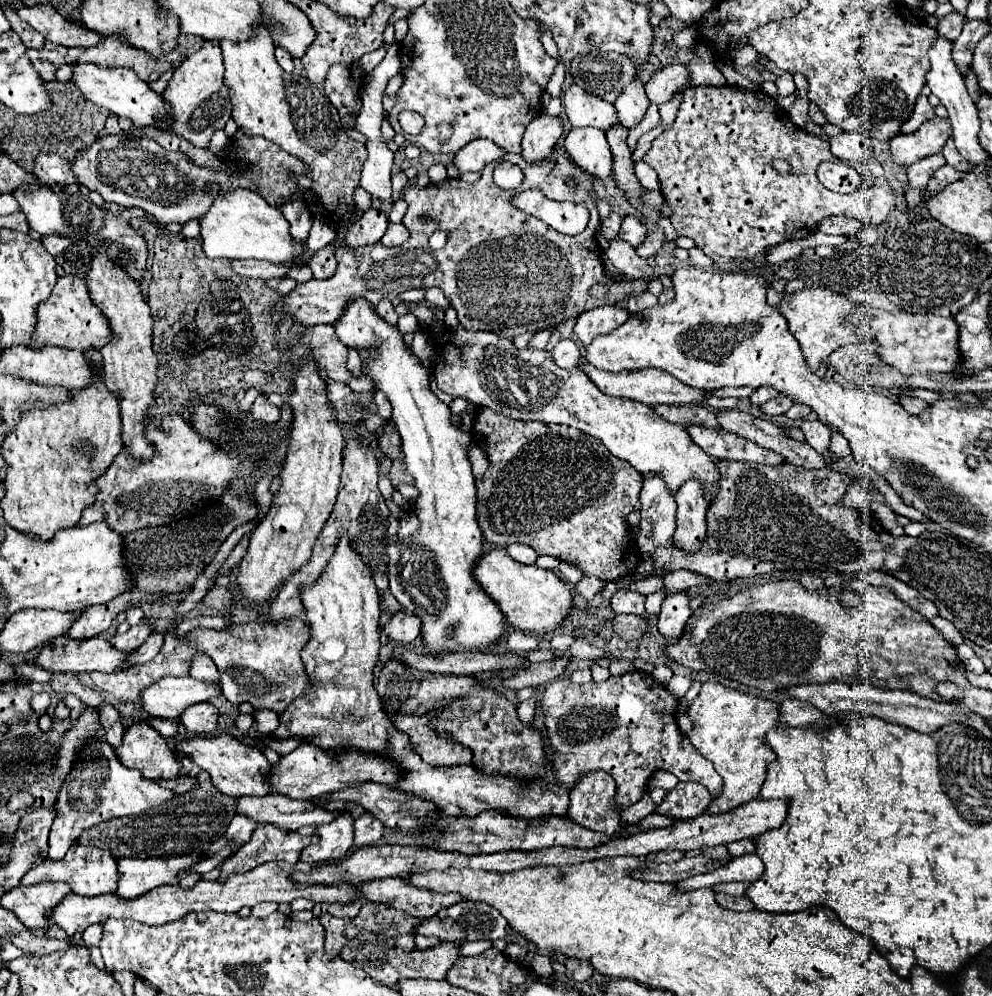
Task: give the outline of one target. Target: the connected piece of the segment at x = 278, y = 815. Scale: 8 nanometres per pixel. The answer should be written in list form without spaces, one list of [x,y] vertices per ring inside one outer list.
[[[241,796],[235,798],[235,814],[247,816],[257,824],[271,824],[283,830],[299,830],[301,826],[321,826],[335,818],[335,812],[317,808],[307,800],[289,800],[287,796]]]

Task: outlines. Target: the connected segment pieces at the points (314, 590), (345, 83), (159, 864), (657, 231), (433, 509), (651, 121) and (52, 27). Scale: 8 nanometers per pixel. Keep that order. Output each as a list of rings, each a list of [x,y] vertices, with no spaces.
[[[343,536],[317,584],[303,588],[303,606],[311,626],[311,640],[301,650],[301,660],[309,676],[309,688],[303,700],[293,700],[283,714],[279,714],[279,728],[269,734],[273,740],[301,738],[321,750],[355,748],[359,752],[373,752],[385,756],[399,768],[401,778],[393,788],[411,792],[421,800],[433,802],[449,816],[475,816],[483,810],[501,810],[515,816],[537,818],[547,814],[565,814],[569,794],[559,784],[549,782],[521,782],[505,776],[485,776],[473,766],[429,766],[409,746],[409,736],[395,728],[381,708],[381,700],[373,686],[373,666],[379,654],[379,592],[361,562]]]
[[[335,64],[333,68],[329,68],[323,86],[331,104],[339,110],[343,124],[351,128],[361,108],[361,102],[357,98],[357,84],[351,80],[349,68],[343,64]]]
[[[185,854],[185,856],[173,856],[173,858],[121,858],[117,862],[119,870],[119,882],[115,896],[123,900],[131,900],[137,896],[143,896],[145,892],[165,886],[165,884],[177,884],[177,876],[181,870],[189,868],[199,860],[199,854]]]
[[[653,228],[653,232],[647,234],[645,242],[639,244],[635,250],[637,250],[637,256],[649,260],[651,256],[655,256],[659,250],[661,250],[661,244],[665,242],[665,236],[663,236],[663,230],[661,228]]]
[[[365,298],[351,300],[345,306],[343,316],[333,326],[341,344],[369,354],[365,362],[365,372],[373,380],[375,388],[385,392],[385,396],[391,402],[391,408],[393,408],[391,420],[395,422],[395,428],[403,440],[405,466],[407,466],[407,472],[413,476],[415,486],[419,490],[419,498],[415,506],[417,506],[417,518],[421,522],[421,528],[417,536],[411,536],[409,540],[403,540],[401,544],[387,546],[391,594],[395,598],[401,598],[403,608],[407,608],[411,614],[417,614],[421,618],[423,640],[429,654],[447,654],[447,652],[453,652],[455,646],[473,650],[473,648],[485,648],[489,644],[495,644],[497,638],[503,634],[503,614],[497,608],[497,604],[493,604],[493,600],[471,578],[471,568],[477,562],[477,558],[483,554],[483,548],[481,548],[483,536],[475,516],[477,490],[475,490],[475,478],[471,474],[471,462],[469,462],[469,446],[473,444],[471,434],[461,432],[451,422],[451,408],[443,404],[429,386],[429,370],[405,344],[399,328],[385,322],[375,312],[375,306],[371,302],[367,302]]]
[[[651,104],[649,110],[647,110],[647,114],[645,114],[645,118],[641,120],[641,124],[637,124],[637,128],[633,128],[633,132],[629,132],[629,136],[627,136],[627,146],[629,146],[629,150],[633,150],[635,144],[637,144],[637,140],[639,140],[649,128],[655,128],[657,122],[659,122],[659,110],[657,110],[657,106]]]
[[[37,4],[33,8],[21,6],[17,14],[43,34],[45,40],[61,46],[89,48],[99,44],[105,36],[85,28],[85,24],[61,16],[51,4]]]

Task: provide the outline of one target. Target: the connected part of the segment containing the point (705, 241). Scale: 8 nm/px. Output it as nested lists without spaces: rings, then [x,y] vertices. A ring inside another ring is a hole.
[[[691,86],[689,92],[681,96],[673,128],[657,136],[649,152],[643,156],[643,162],[647,162],[659,176],[661,194],[673,210],[671,224],[677,234],[693,238],[697,248],[711,256],[715,268],[721,270],[735,270],[737,266],[733,264],[733,258],[751,258],[753,264],[749,268],[763,266],[765,248],[795,238],[807,238],[817,230],[817,222],[831,214],[851,216],[865,224],[881,224],[895,206],[895,190],[891,184],[885,178],[873,176],[859,162],[847,162],[863,176],[861,186],[851,194],[827,190],[819,182],[815,168],[819,162],[835,160],[837,158],[829,152],[829,142],[793,126],[787,112],[783,112],[769,94],[739,86]],[[775,160],[785,160],[791,166],[791,172],[777,172],[773,168]]]

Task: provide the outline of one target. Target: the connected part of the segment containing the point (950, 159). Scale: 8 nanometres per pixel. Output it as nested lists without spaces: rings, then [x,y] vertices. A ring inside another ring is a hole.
[[[949,138],[947,140],[947,144],[943,146],[943,150],[941,150],[941,154],[945,156],[945,160],[947,160],[947,164],[951,164],[951,166],[955,166],[959,172],[967,172],[967,170],[971,170],[971,164],[957,152],[957,148],[955,148],[955,144],[953,144],[953,140]]]

